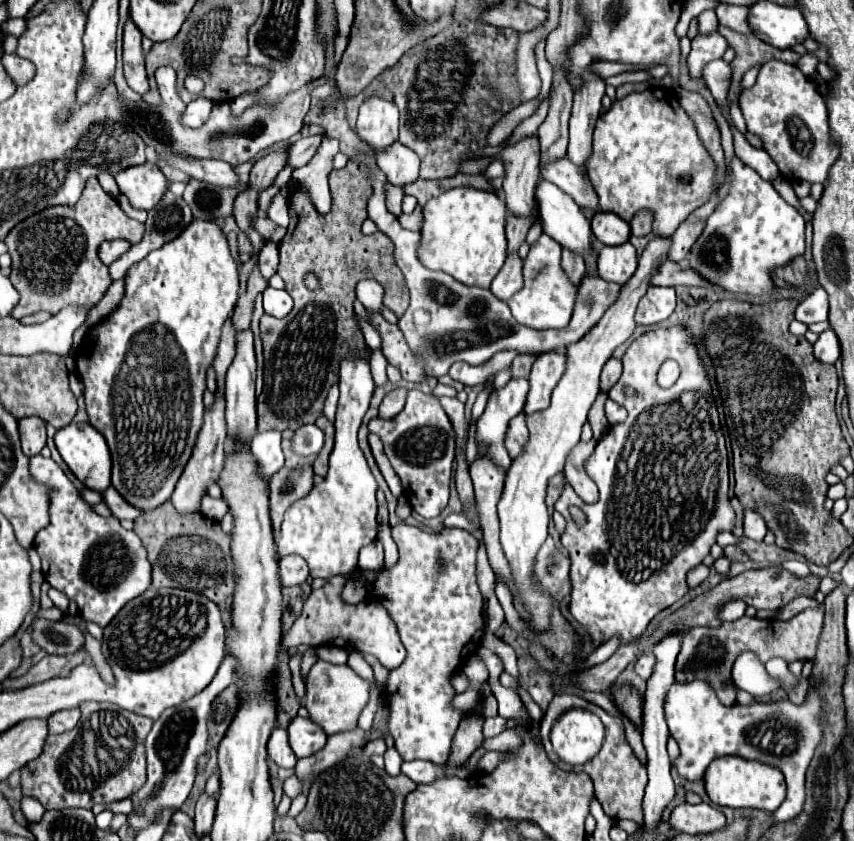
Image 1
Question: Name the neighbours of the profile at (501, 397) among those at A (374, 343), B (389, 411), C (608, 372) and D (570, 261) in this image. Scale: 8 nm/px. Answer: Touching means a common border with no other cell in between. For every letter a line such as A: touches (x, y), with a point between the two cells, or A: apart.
A: apart
B: apart
C: apart
D: apart

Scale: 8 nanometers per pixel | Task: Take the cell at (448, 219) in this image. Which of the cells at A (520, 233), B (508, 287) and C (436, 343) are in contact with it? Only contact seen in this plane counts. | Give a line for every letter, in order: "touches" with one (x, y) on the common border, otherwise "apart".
A: touches (505, 234)
B: touches (498, 272)
C: touches (444, 271)

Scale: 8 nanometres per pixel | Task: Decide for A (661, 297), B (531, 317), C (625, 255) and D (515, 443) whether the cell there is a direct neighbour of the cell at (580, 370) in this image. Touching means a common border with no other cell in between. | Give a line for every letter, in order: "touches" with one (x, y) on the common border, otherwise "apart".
A: touches (637, 306)
B: apart
C: touches (633, 273)
D: touches (527, 439)

